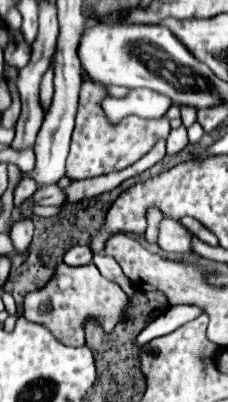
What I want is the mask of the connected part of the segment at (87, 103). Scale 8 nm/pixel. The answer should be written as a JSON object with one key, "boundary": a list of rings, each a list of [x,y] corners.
{"boundary":[[[82,80],[76,126],[72,132],[70,154],[66,160],[66,176],[74,178],[74,180],[124,170],[124,168],[132,166],[136,160],[140,160],[144,154],[148,154],[156,146],[156,142],[164,140],[170,132],[170,124],[168,124],[166,116],[162,120],[142,120],[136,115],[126,116],[120,124],[112,126],[112,128],[118,128],[118,132],[104,132],[110,128],[110,124],[106,122],[104,112],[100,108],[100,102],[106,96],[108,96],[108,92],[104,86],[90,82],[90,80]]]}

